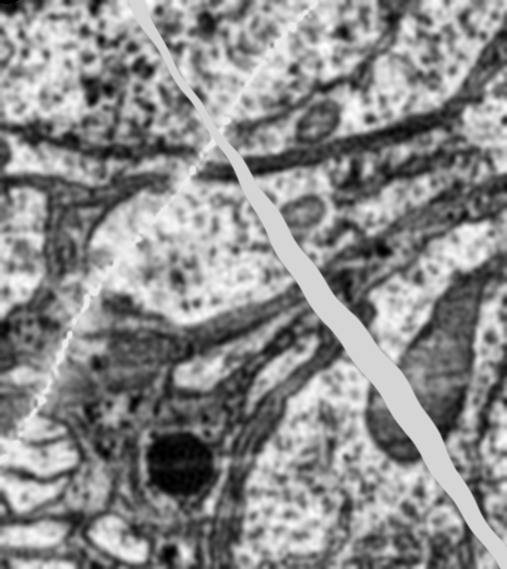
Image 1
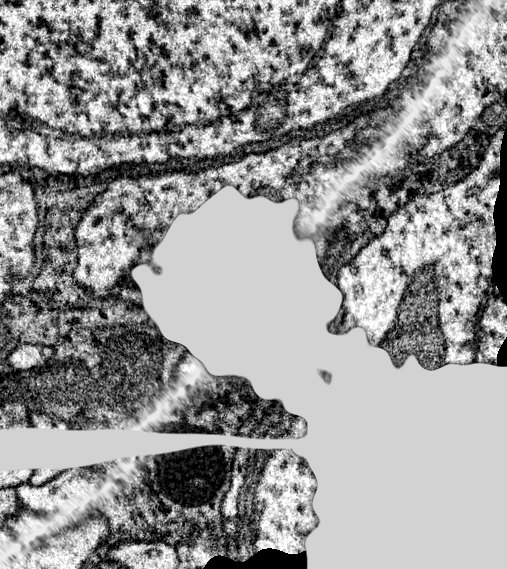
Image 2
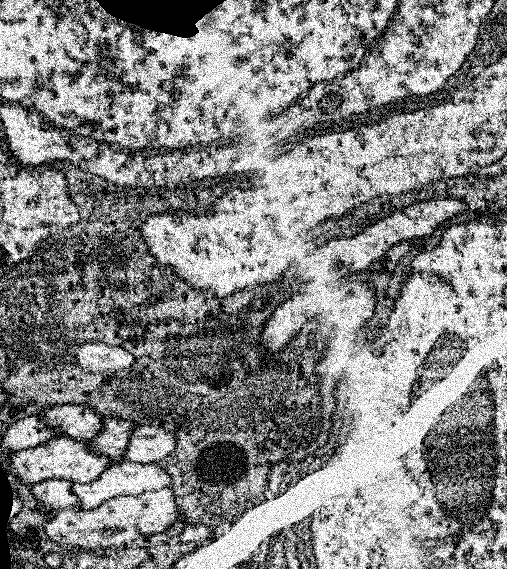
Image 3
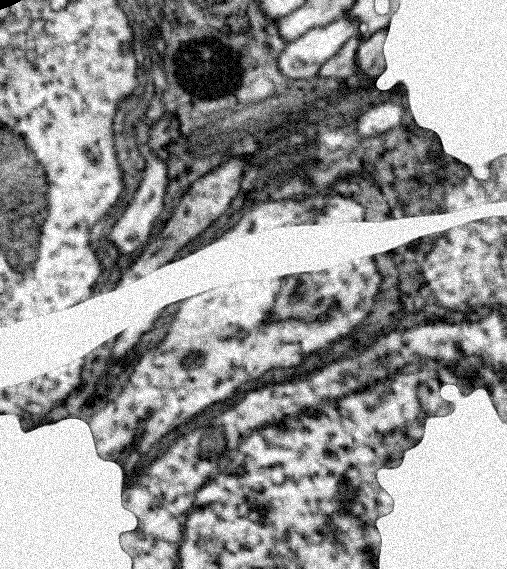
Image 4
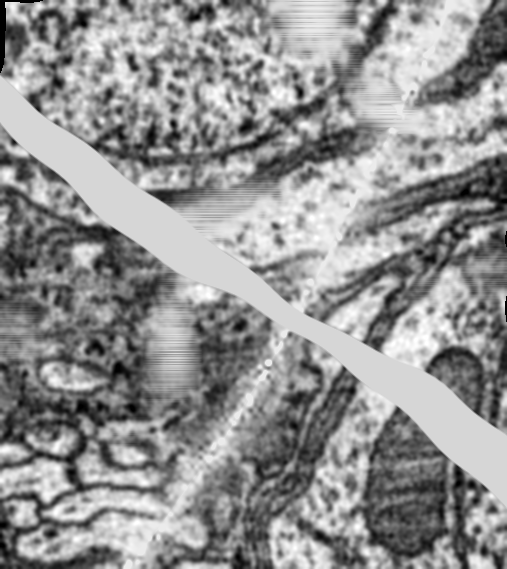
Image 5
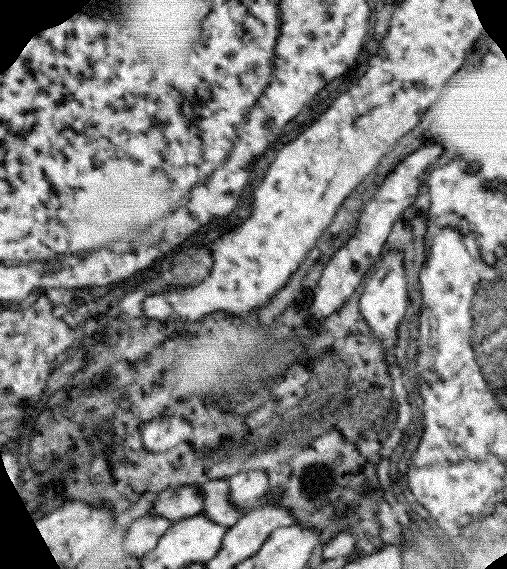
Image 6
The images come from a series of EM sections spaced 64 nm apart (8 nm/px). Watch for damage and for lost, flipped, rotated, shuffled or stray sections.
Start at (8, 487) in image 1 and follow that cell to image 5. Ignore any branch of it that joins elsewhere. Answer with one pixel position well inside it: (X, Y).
(80, 507)

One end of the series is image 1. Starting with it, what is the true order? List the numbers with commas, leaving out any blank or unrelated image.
1, 2, 4, 3, 6, 5

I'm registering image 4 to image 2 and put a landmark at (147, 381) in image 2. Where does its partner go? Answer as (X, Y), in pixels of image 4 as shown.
(269, 134)

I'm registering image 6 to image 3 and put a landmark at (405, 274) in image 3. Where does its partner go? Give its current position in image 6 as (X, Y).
(411, 243)

